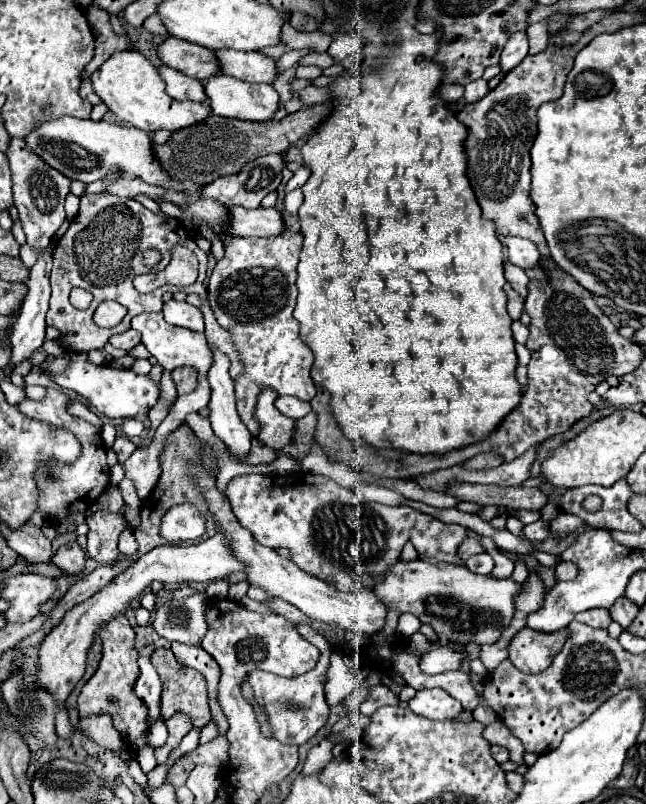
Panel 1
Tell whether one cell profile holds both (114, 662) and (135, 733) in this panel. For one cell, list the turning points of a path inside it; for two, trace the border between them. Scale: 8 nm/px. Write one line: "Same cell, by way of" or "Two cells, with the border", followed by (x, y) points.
Same cell, by way of (118, 694)

